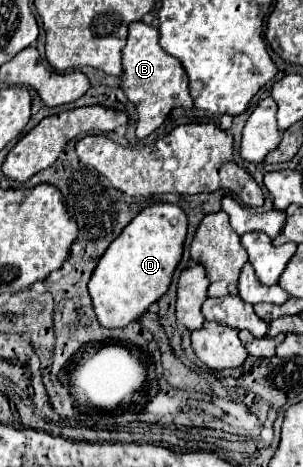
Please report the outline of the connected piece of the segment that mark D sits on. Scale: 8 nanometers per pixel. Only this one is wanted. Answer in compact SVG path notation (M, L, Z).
M155 203L147 209L143 209L139 213L139 217L135 217L135 221L131 221L131 225L127 225L127 229L123 229L123 233L107 247L107 253L99 259L99 265L95 267L91 281L89 281L89 295L91 295L99 325L103 325L103 327L129 325L131 321L141 317L149 309L149 305L155 303L169 289L171 275L183 255L185 233L187 233L187 217L185 217L183 209L179 209L177 205L171 205L171 203Z

